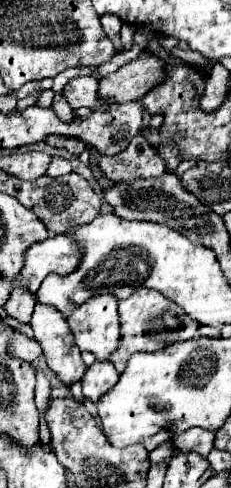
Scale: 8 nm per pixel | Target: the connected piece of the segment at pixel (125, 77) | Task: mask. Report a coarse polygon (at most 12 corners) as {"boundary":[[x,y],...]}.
{"boundary":[[138,59],[100,79],[106,103],[138,101],[160,77],[164,61]]}

